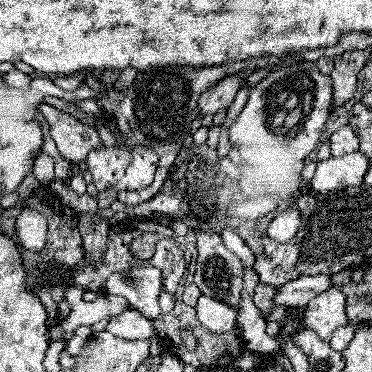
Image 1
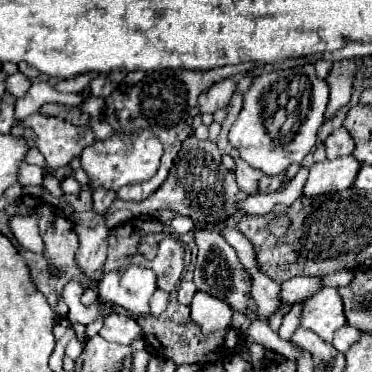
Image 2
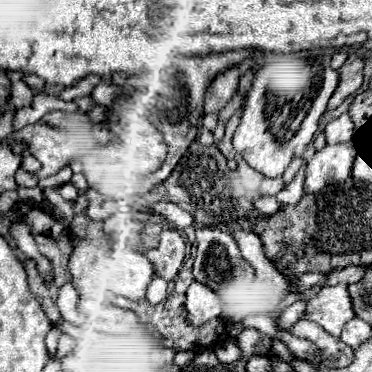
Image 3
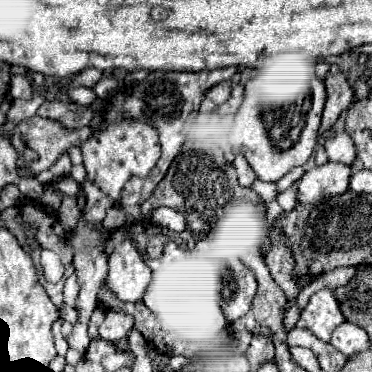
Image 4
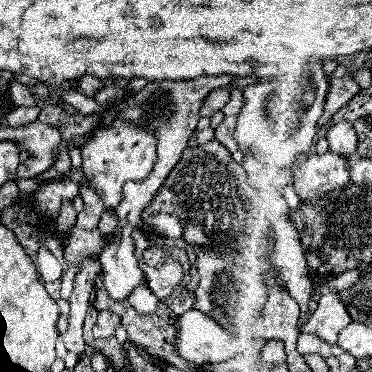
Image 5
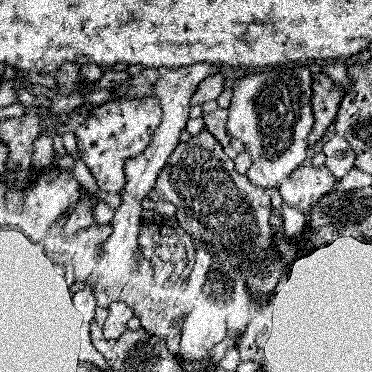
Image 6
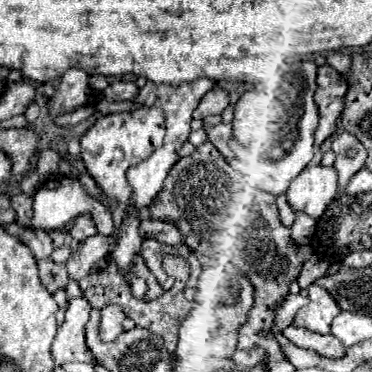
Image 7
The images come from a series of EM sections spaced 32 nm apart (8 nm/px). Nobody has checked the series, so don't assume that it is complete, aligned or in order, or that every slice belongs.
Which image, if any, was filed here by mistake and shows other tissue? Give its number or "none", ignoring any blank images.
none

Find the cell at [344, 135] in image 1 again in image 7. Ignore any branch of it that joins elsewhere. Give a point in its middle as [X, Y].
[351, 155]

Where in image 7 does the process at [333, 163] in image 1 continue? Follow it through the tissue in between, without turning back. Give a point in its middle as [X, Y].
[310, 192]

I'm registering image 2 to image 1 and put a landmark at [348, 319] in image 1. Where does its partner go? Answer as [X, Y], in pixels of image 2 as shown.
[348, 320]

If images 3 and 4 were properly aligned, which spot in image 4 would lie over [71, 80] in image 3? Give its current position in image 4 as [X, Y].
[70, 74]

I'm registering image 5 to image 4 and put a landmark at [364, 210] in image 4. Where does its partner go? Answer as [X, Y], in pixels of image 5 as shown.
[370, 205]

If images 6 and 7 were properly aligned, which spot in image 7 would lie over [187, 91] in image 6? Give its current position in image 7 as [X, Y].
[190, 105]

